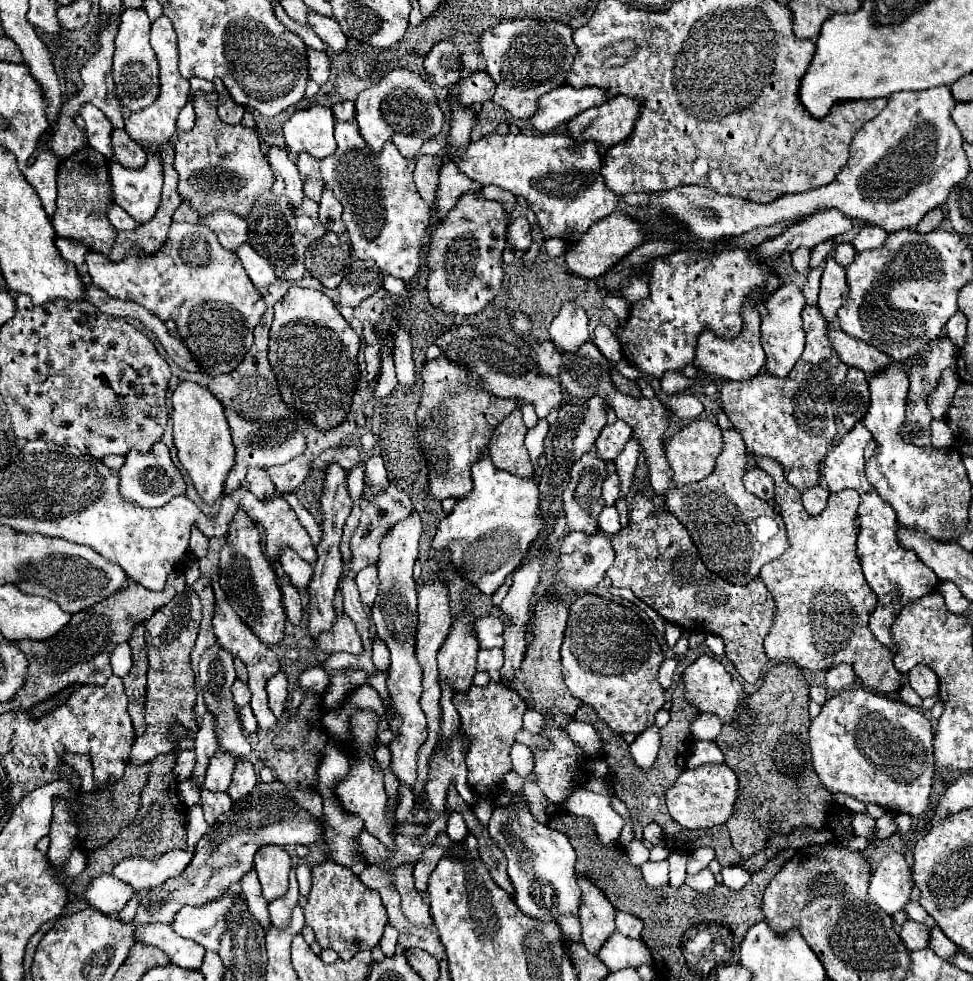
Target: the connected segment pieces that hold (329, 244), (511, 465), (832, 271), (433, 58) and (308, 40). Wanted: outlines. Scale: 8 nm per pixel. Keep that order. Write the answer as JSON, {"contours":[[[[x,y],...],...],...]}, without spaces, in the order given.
{"contours":[[[[326,232],[320,240],[314,240],[306,250],[308,272],[318,278],[324,288],[338,288],[350,262],[350,244],[338,238],[334,232]]],[[[514,410],[508,414],[496,428],[490,438],[488,450],[490,450],[490,460],[498,470],[510,472],[520,478],[532,478],[534,476],[534,466],[530,462],[530,456],[524,448],[524,436],[526,436],[526,426],[522,422],[520,410]]],[[[828,258],[826,266],[824,266],[824,272],[822,272],[818,308],[828,322],[834,322],[836,320],[836,310],[840,306],[844,306],[846,300],[848,300],[846,272],[834,258]]],[[[450,42],[434,44],[424,60],[424,70],[428,74],[428,80],[438,86],[458,84],[462,68],[464,66],[462,66],[460,52]]],[[[278,4],[275,5],[275,7],[273,5],[273,8],[276,18],[278,18],[290,32],[298,34],[306,46],[310,46],[310,48],[314,48],[314,50],[326,50],[326,48],[328,48],[328,46],[324,46],[324,42],[314,34],[314,30],[312,30],[310,26],[300,26],[300,24],[296,24],[282,8],[278,8]]]]}

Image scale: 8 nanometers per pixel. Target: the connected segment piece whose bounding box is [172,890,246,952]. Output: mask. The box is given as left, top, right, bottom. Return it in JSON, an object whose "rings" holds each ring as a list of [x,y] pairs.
{"rings":[[[226,890],[222,896],[206,902],[204,906],[180,908],[172,922],[172,928],[178,936],[194,940],[206,950],[218,952],[218,944],[222,940],[220,936],[226,932],[226,916],[236,902],[242,902],[246,908],[246,900],[242,900],[238,892]]]}

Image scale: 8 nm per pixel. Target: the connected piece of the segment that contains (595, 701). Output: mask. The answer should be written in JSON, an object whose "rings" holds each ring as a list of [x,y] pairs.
{"rings":[[[584,594],[576,598],[576,602],[570,606],[568,626],[566,626],[564,644],[562,644],[564,682],[570,688],[572,696],[592,706],[598,718],[604,720],[614,732],[640,734],[644,728],[654,724],[654,714],[664,704],[664,690],[656,680],[656,672],[662,660],[664,660],[664,654],[660,650],[656,636],[650,632],[646,622],[638,618],[634,610],[622,604],[604,600],[596,594]]]}

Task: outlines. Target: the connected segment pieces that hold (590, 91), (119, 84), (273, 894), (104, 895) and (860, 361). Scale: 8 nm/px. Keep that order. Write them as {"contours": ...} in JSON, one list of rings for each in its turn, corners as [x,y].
{"contours":[[[[562,84],[538,100],[538,112],[530,118],[530,122],[540,132],[548,132],[562,122],[572,120],[580,112],[604,104],[608,98],[610,96],[606,96],[600,88],[570,88],[568,84]]],[[[126,8],[120,16],[112,78],[116,96],[128,112],[140,112],[158,98],[158,60],[154,56],[154,48],[150,46],[150,18],[144,8]]],[[[268,844],[266,848],[260,848],[254,858],[254,868],[262,884],[262,894],[268,902],[286,894],[292,860],[282,846]]],[[[106,874],[106,876],[98,876],[94,882],[90,882],[88,890],[84,892],[84,898],[100,912],[104,914],[118,914],[126,902],[130,900],[130,896],[136,894],[136,890],[118,880],[116,876],[112,874]]],[[[830,324],[830,342],[832,348],[838,352],[840,360],[848,366],[854,366],[858,370],[862,370],[866,376],[874,376],[884,372],[892,360],[890,356],[886,356],[884,352],[878,352],[874,346],[848,336],[846,332],[840,330],[838,324]]]]}

